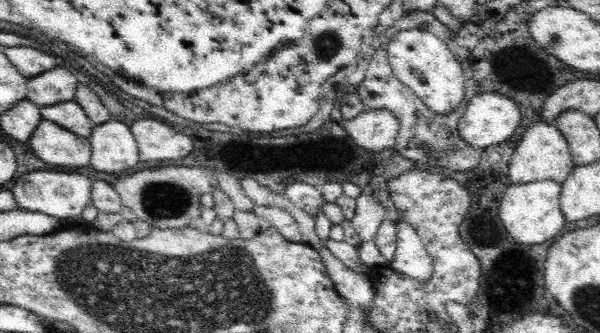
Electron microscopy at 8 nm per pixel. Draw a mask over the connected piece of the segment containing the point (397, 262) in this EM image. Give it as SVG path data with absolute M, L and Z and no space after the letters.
M398 219L395 223L396 253L388 266L416 281L426 281L432 275L432 260L422 238L407 221Z

